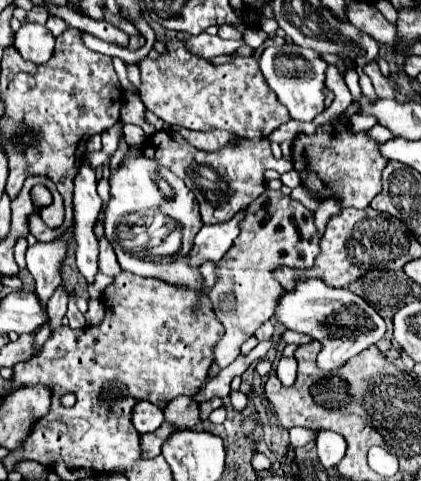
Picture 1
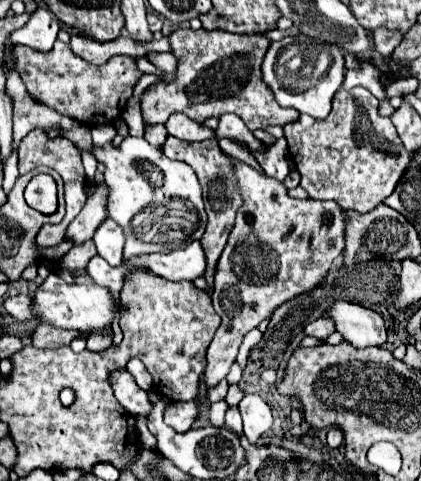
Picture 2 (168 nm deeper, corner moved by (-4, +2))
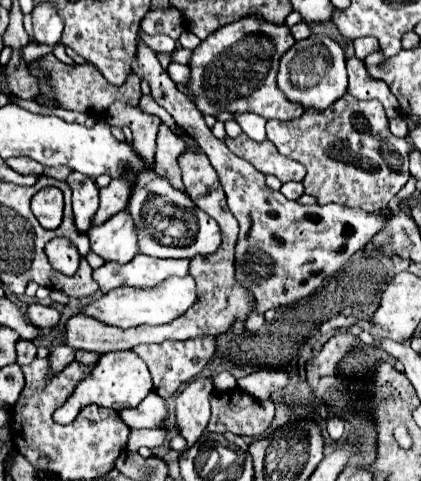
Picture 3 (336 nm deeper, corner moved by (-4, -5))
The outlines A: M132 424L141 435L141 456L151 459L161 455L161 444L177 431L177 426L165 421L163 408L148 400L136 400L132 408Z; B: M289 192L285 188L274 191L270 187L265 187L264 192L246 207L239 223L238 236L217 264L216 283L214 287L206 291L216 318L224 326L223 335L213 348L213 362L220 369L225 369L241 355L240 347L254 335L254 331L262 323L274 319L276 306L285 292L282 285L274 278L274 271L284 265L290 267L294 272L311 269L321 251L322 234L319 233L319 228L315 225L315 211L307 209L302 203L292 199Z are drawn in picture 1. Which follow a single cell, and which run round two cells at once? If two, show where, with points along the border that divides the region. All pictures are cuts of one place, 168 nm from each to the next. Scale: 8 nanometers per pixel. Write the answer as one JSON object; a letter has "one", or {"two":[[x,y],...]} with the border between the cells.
{"A":{"two":[[164,419],[160,426],[151,432],[145,432],[141,436]]},"B":"one"}

